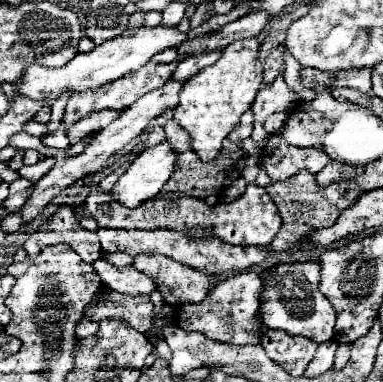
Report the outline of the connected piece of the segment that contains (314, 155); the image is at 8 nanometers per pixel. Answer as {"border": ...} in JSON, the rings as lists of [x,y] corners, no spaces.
{"border":[[[270,138],[268,146],[260,154],[262,168],[268,172],[268,176],[276,180],[288,180],[296,176],[300,170],[308,170],[312,174],[320,172],[330,158],[324,152],[318,152],[316,148],[290,148],[284,142]]]}

